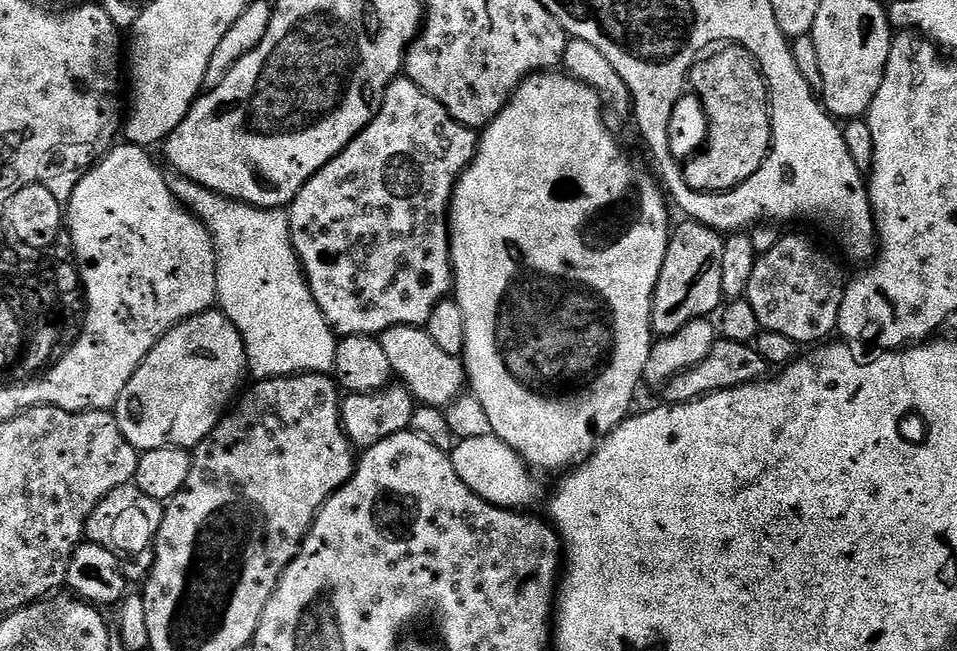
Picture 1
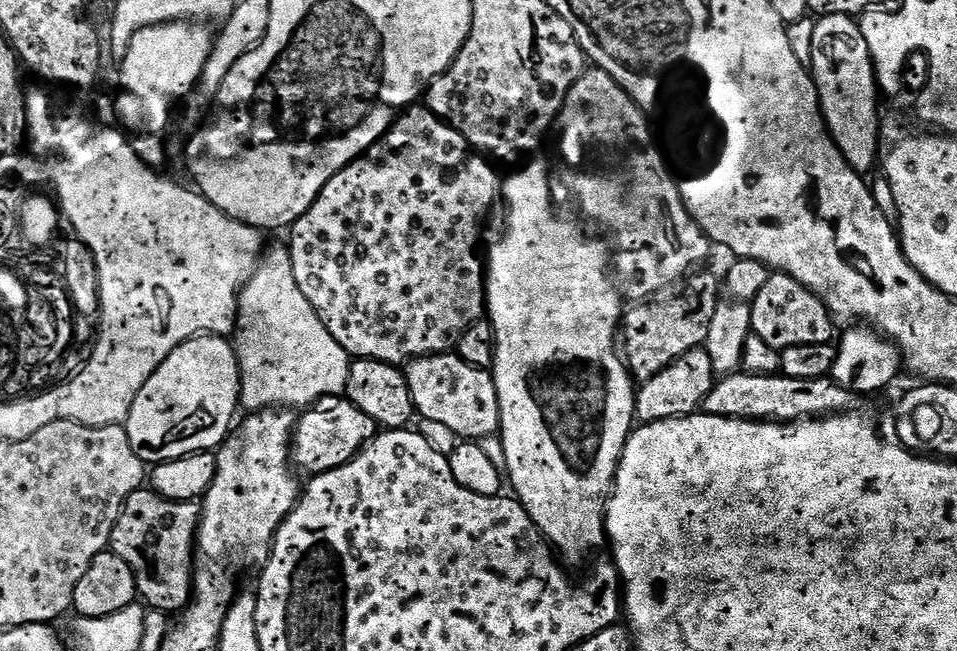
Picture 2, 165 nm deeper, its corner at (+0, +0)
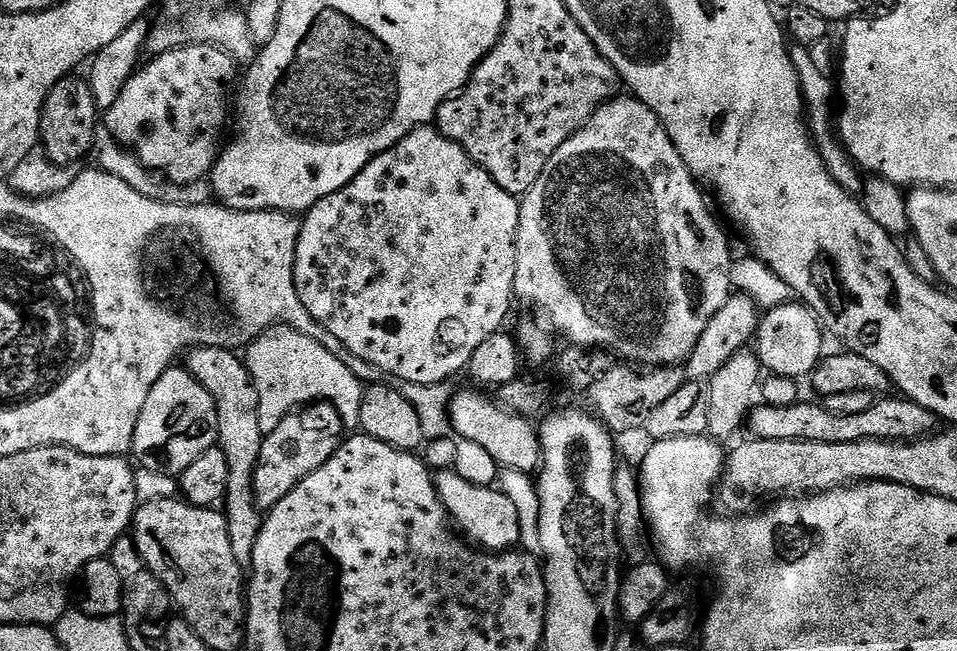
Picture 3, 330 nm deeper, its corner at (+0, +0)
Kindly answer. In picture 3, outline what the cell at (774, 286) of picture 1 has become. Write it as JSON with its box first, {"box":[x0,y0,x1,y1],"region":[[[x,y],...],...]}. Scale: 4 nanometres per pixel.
{"box":[754,302,825,381],"region":[[[803,302],[783,304],[778,308],[767,309],[763,313],[760,326],[754,339],[754,351],[760,357],[760,367],[773,376],[785,376],[799,381],[811,377],[825,355],[825,329],[816,313]]]}

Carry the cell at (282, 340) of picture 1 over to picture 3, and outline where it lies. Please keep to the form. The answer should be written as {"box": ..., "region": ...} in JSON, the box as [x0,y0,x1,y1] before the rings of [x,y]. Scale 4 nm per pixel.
{"box":[246,322,358,434],"region":[[[281,322],[272,325],[247,345],[246,352],[248,352],[248,356],[246,355],[248,373],[254,382],[254,390],[258,392],[258,422],[265,434],[272,432],[293,412],[313,402],[327,402],[337,410],[344,410],[348,400],[357,399],[358,382],[348,373],[346,366],[342,366],[342,362],[338,362],[338,358],[334,358],[334,354],[330,354],[326,346],[318,346],[314,338],[306,338],[289,324]]]}

